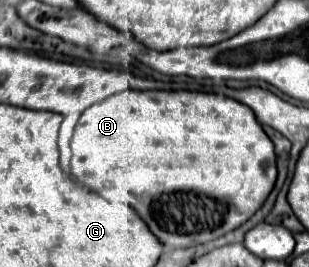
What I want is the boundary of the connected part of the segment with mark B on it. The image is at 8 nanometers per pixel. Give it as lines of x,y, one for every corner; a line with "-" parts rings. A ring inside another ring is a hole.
123,91
99,105
91,105
73,127
71,136
71,159
65,175
97,191
111,205
133,207
151,233
171,249
215,241
237,229
265,203
277,179
273,143
261,125
257,127
253,111
219,93

